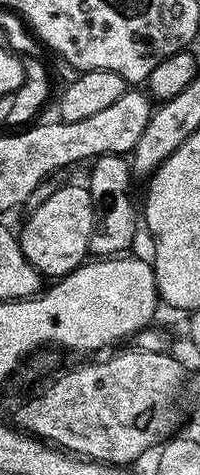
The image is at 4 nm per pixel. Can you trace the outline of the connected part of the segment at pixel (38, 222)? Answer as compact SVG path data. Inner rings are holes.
M60 185L59 190L45 200L45 204L34 207L30 213L17 237L23 255L40 275L47 277L48 274L51 280L58 280L83 265L89 254L91 229L95 223L95 204L86 185Z

